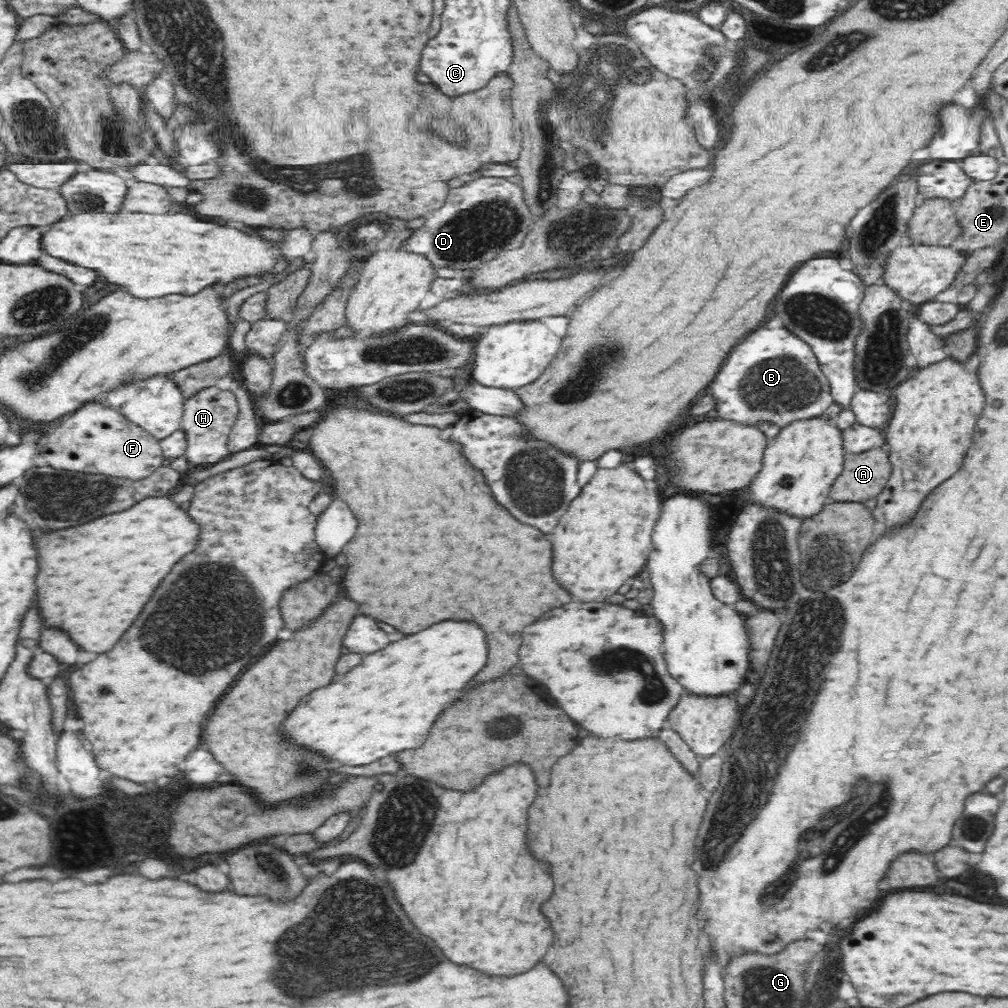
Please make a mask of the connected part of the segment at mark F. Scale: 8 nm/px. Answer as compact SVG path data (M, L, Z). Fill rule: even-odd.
M99 400L81 405L70 416L58 417L56 422L54 420L54 426L56 424L60 424L60 427L50 431L42 446L44 458L56 468L138 480L152 474L163 462L167 462L156 437L117 410L102 406Z

